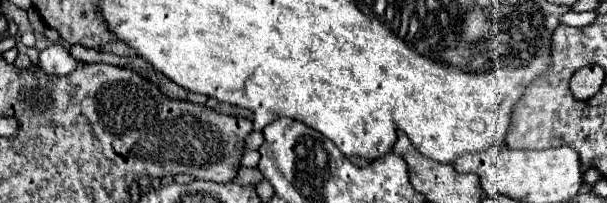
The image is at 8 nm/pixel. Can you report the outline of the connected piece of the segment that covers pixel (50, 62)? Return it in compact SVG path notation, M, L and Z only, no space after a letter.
M52 45L40 51L38 65L46 75L68 75L80 63L62 45Z

